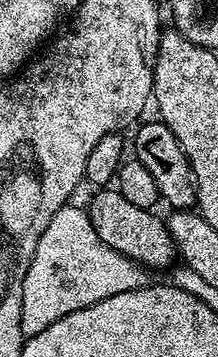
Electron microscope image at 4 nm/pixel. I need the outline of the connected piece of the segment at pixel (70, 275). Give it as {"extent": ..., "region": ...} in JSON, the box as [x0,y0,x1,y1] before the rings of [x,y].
{"extent":[22,207,149,338],"region":[[[72,207],[60,208],[58,214],[50,218],[50,226],[42,230],[38,250],[34,250],[34,258],[26,270],[26,278],[22,282],[22,334],[26,338],[42,334],[46,326],[54,326],[58,318],[66,318],[66,314],[74,314],[74,310],[94,306],[94,302],[114,298],[114,294],[126,294],[126,290],[138,290],[149,283],[149,269],[137,260],[126,258],[126,254],[118,254],[118,250],[110,250],[110,246],[98,238],[87,211],[83,207]]]}

